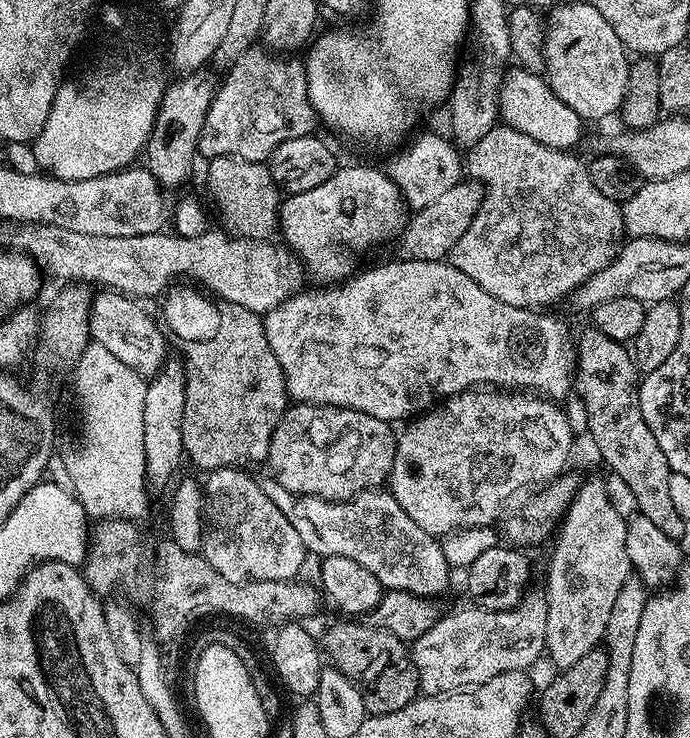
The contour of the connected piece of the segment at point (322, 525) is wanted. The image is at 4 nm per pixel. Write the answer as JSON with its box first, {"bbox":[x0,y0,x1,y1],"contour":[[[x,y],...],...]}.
{"bbox":[261,476,452,598],"contour":[[[271,476],[265,477],[261,484],[266,496],[289,519],[290,526],[297,531],[307,553],[319,558],[332,556],[353,559],[358,565],[369,570],[387,591],[404,591],[414,593],[415,596],[436,598],[447,588],[452,567],[446,562],[441,541],[428,531],[422,530],[406,510],[398,505],[398,500],[391,491],[382,488],[368,489],[359,492],[350,500],[336,501],[290,492]]]}

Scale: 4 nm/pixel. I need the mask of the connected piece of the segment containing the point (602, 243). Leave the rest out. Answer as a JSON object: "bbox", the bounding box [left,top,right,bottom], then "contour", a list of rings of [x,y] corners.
{"bbox":[450,126,622,310],"contour":[[[507,126],[491,128],[467,152],[467,175],[482,185],[480,209],[453,246],[450,262],[466,278],[474,278],[486,294],[494,294],[506,306],[544,310],[563,296],[571,297],[577,287],[615,259],[616,239],[622,236],[622,208],[594,186],[583,159],[572,156],[576,154],[571,151],[540,144],[525,132]]]}

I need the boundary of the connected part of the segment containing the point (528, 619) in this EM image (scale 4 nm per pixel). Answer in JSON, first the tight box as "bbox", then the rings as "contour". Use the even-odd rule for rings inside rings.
{"bbox":[410,591,548,696],"contour":[[[543,591],[536,592],[521,600],[519,606],[509,612],[495,612],[475,606],[460,608],[457,612],[441,615],[426,634],[411,641],[410,655],[420,675],[420,692],[426,696],[437,696],[447,692],[456,692],[459,688],[471,688],[498,674],[522,672],[531,669],[531,664],[546,652],[546,610],[548,598]]]}

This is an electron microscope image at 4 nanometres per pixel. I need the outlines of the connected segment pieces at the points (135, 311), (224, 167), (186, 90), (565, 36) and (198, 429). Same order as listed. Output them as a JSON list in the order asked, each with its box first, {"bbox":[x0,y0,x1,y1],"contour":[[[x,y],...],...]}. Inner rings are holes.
[{"bbox":[88,291,170,378],"contour":[[[97,291],[92,297],[92,309],[88,315],[88,335],[95,343],[106,346],[118,362],[126,362],[126,366],[139,376],[151,378],[168,360],[170,351],[157,317],[155,320],[140,304],[143,303],[139,299],[126,296],[123,292]]]},{"bbox":[208,156,281,241],"contour":[[[214,156],[208,164],[208,192],[216,203],[216,212],[220,215],[223,231],[250,240],[263,241],[271,232],[275,233],[280,219],[281,189],[274,182],[267,163],[258,160],[244,160],[240,156]]]},{"bbox":[144,70,216,190],"contour":[[[199,70],[181,75],[174,84],[169,83],[156,112],[155,126],[145,145],[144,159],[147,170],[166,190],[182,185],[190,176],[194,160],[198,158],[202,126],[215,96],[216,82]]]},{"bbox":[542,2,629,122],"contour":[[[560,2],[547,13],[542,75],[554,94],[578,113],[581,120],[591,122],[619,113],[628,93],[629,63],[629,53],[618,34],[614,34],[614,26],[594,6]]]},{"bbox":[179,301,290,472],"contour":[[[221,301],[218,304],[219,323],[213,337],[206,341],[179,341],[185,374],[185,404],[182,418],[182,438],[185,457],[209,472],[218,468],[249,467],[263,463],[269,454],[270,438],[278,422],[290,406],[285,375],[278,358],[266,340],[264,319],[246,306]]]}]

